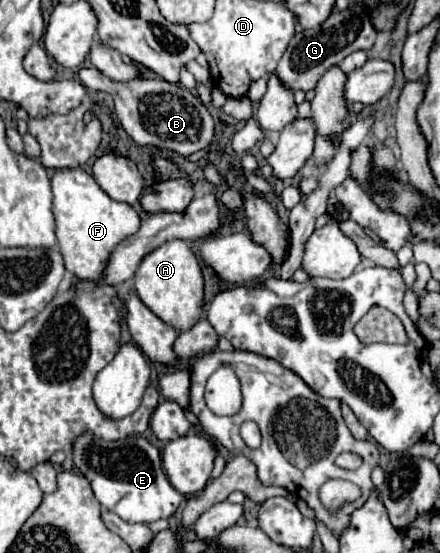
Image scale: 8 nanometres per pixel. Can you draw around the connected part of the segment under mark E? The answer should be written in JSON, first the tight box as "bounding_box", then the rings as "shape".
{"bounding_box":[71,432,183,524],"shape":[[[85,432],[75,440],[71,456],[77,470],[89,478],[101,506],[131,524],[171,518],[183,500],[183,496],[171,488],[167,476],[163,474],[159,450],[143,436],[127,436],[123,440],[105,442],[91,436],[91,432]]]}

